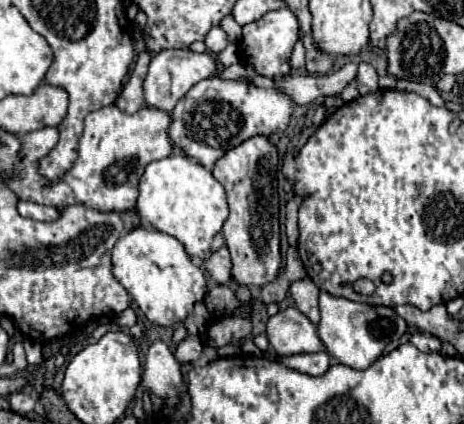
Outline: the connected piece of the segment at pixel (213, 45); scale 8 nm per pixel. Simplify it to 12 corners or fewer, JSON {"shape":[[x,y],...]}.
{"shape":[[221,27],[209,31],[205,45],[219,53],[227,47],[227,33]]}

